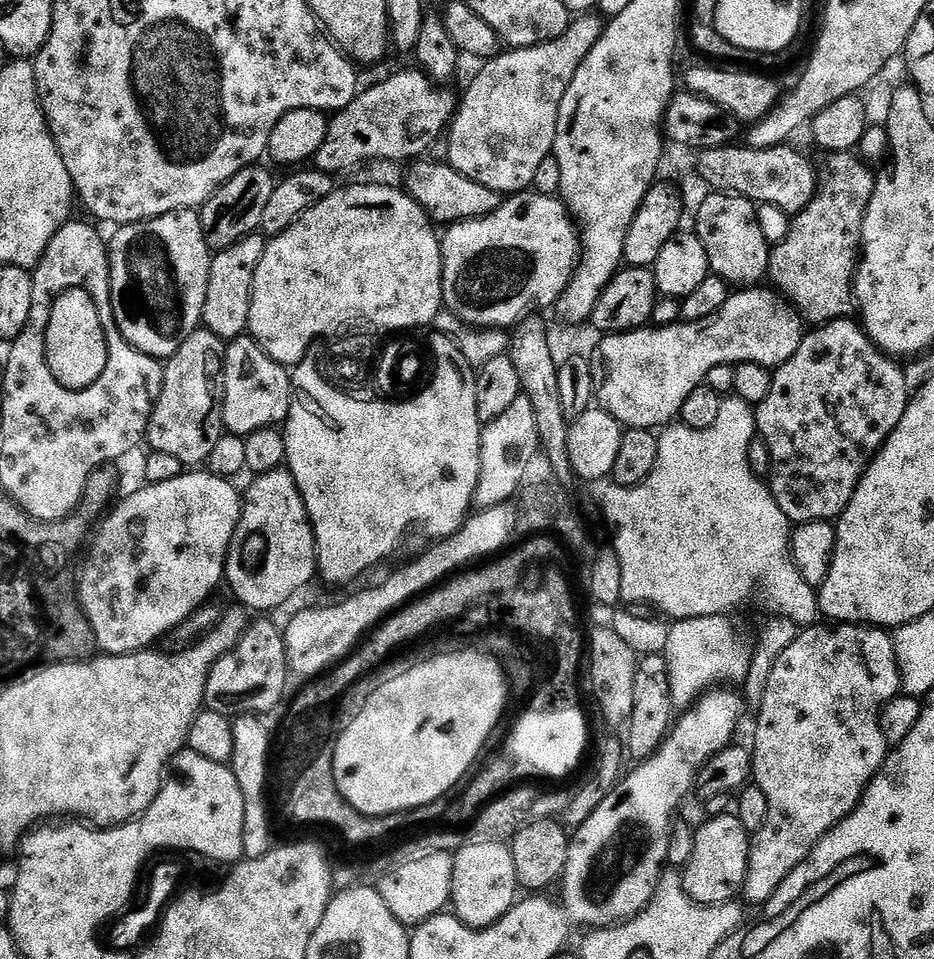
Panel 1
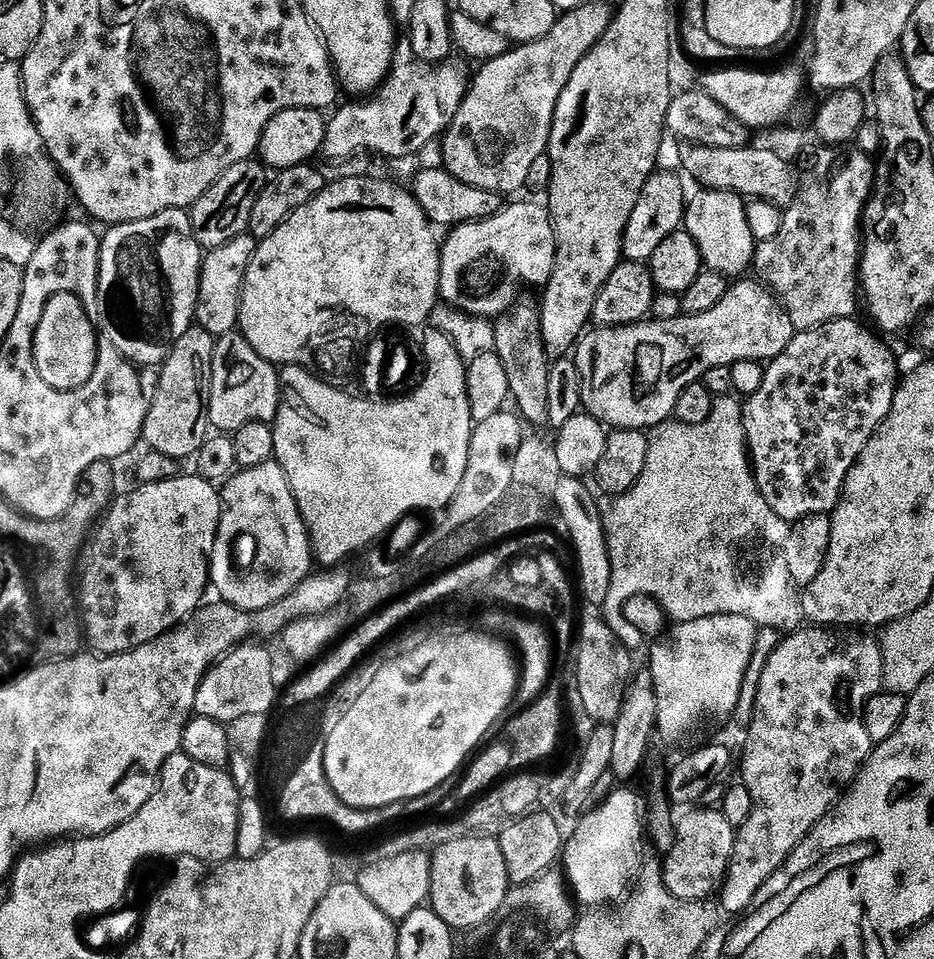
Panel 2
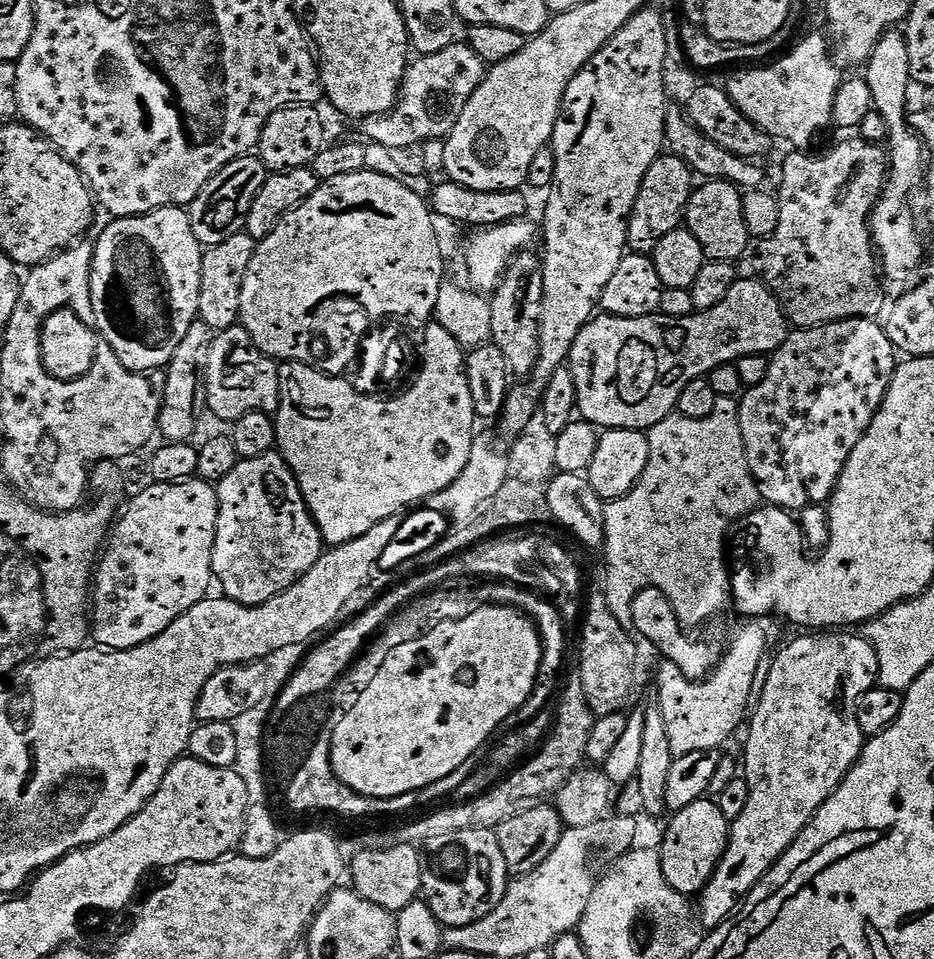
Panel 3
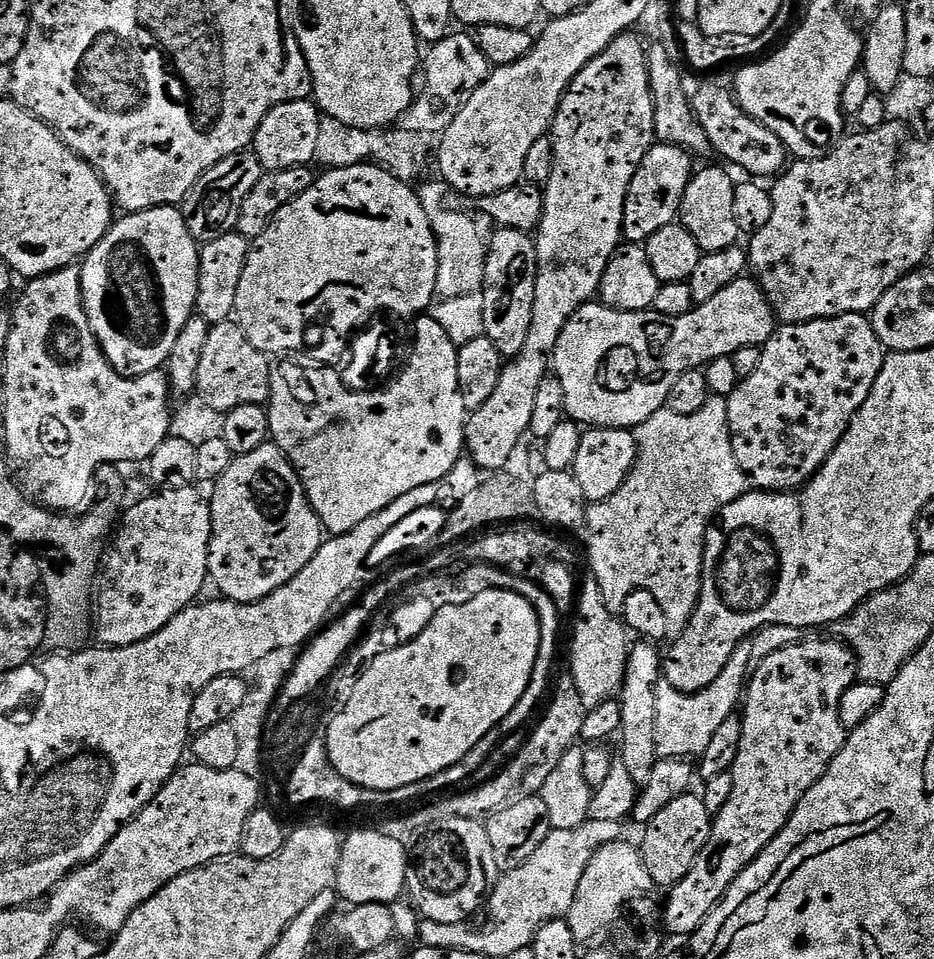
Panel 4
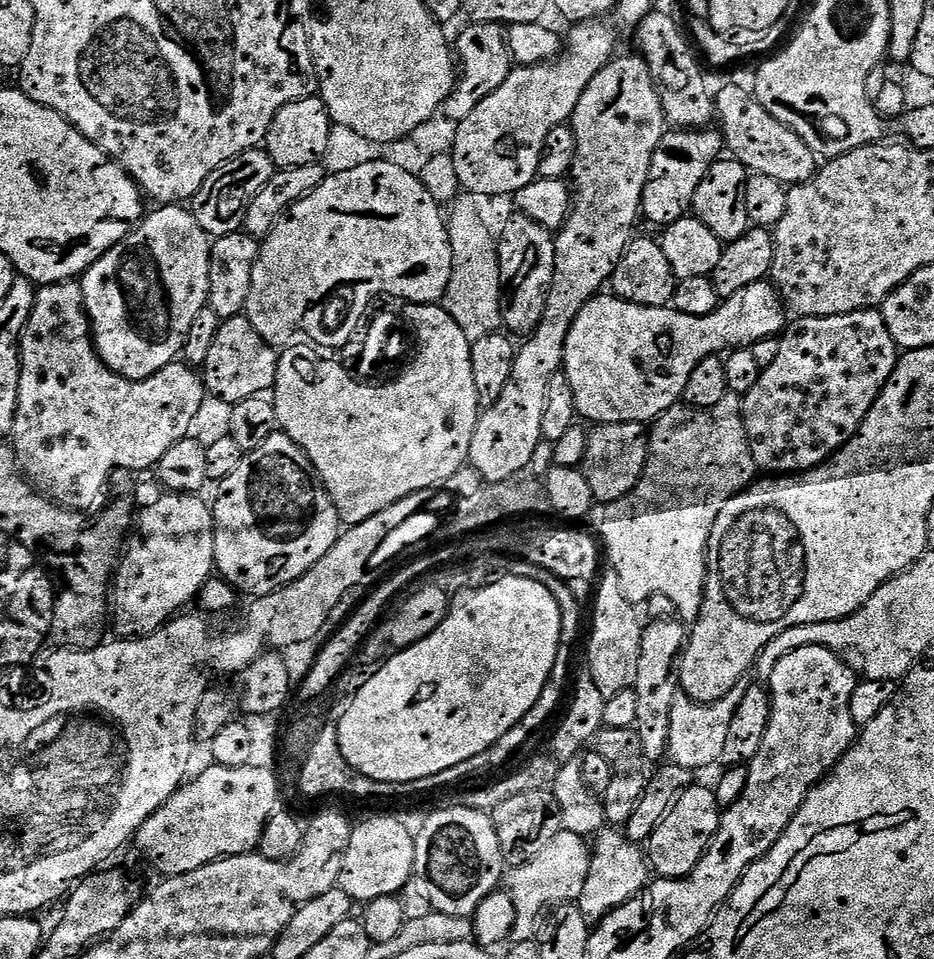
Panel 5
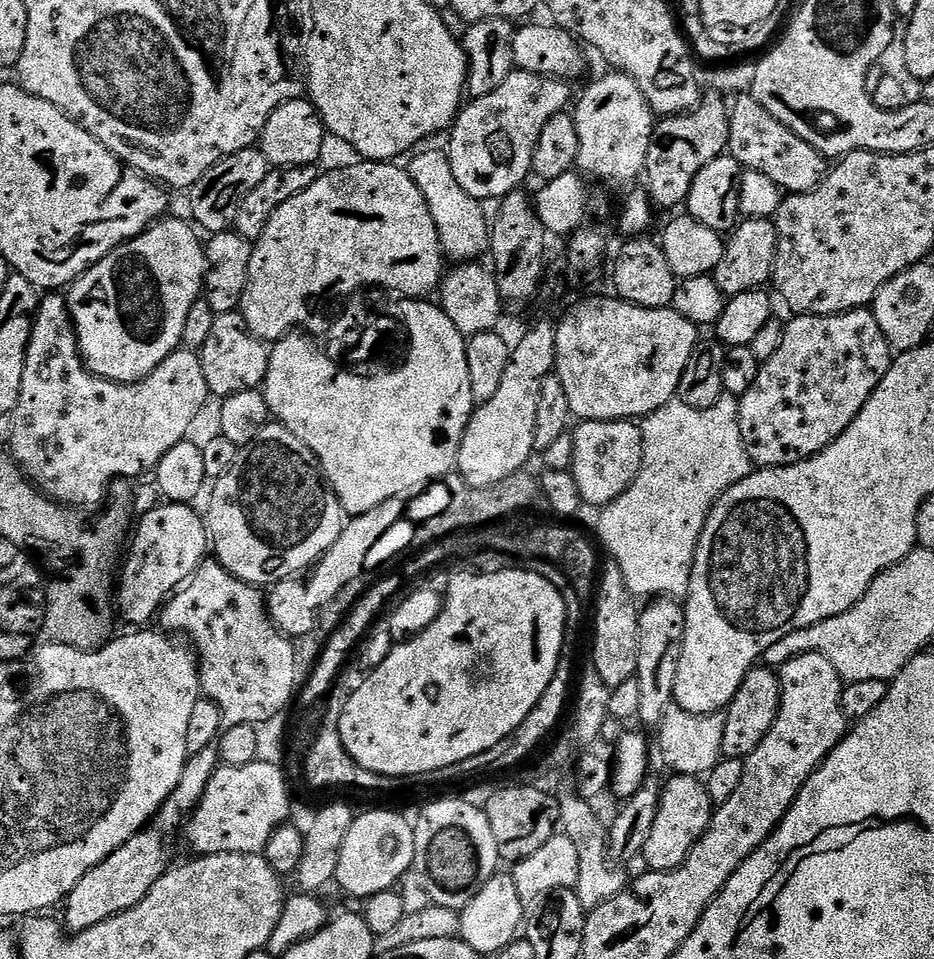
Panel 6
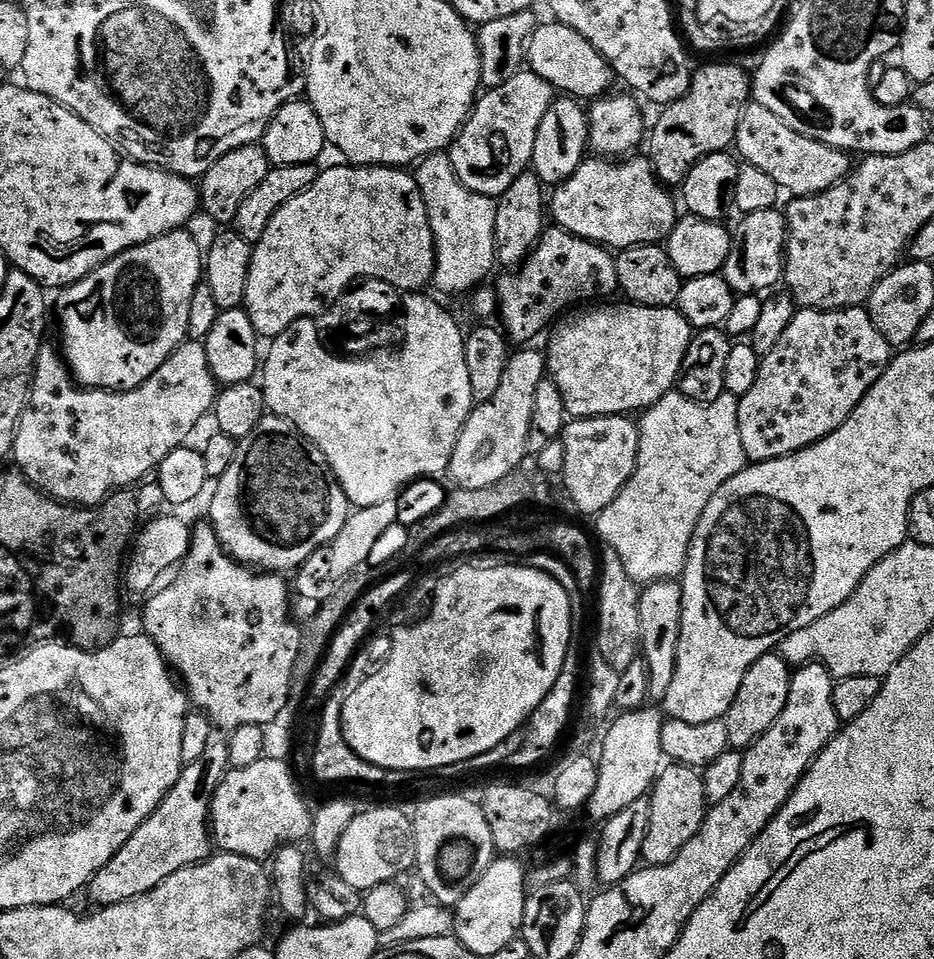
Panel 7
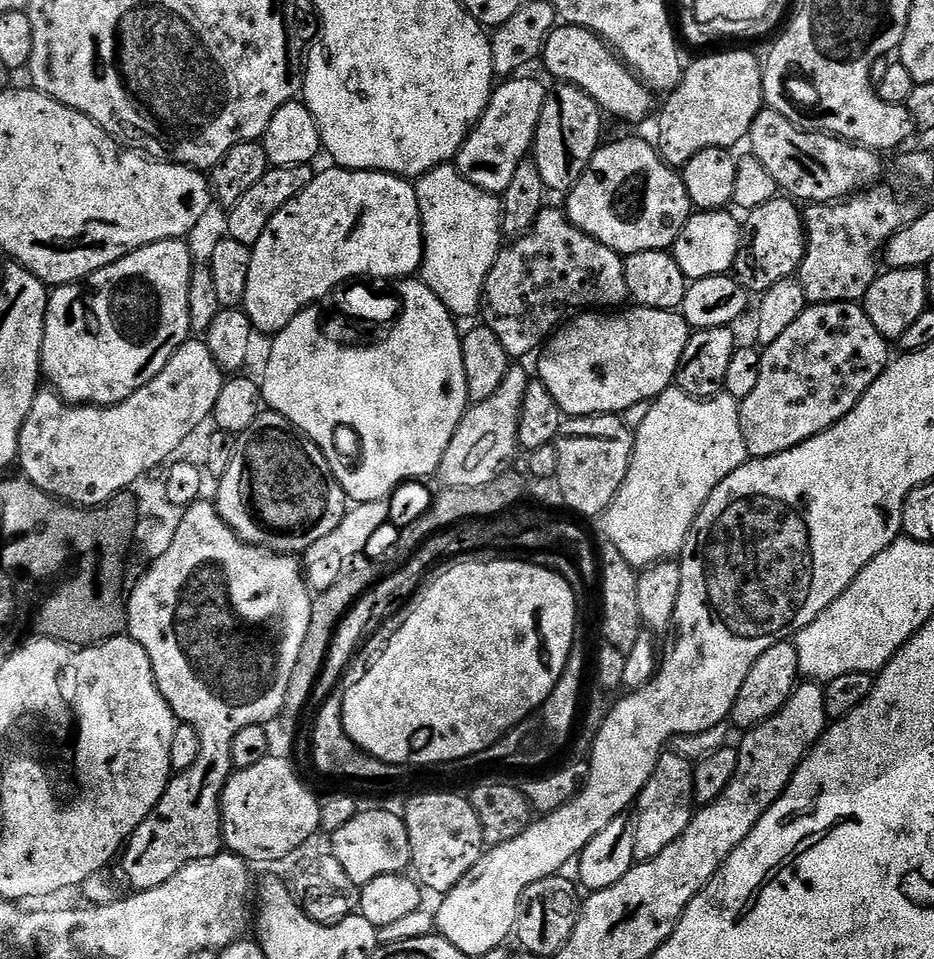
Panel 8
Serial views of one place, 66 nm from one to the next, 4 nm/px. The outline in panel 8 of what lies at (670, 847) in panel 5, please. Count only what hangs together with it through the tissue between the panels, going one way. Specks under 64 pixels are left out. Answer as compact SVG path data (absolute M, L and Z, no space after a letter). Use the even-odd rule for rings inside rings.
M668 750L656 763L656 773L638 797L640 813L634 816L636 825L636 855L641 861L652 860L673 844L694 817L694 768L690 760L675 750Z

